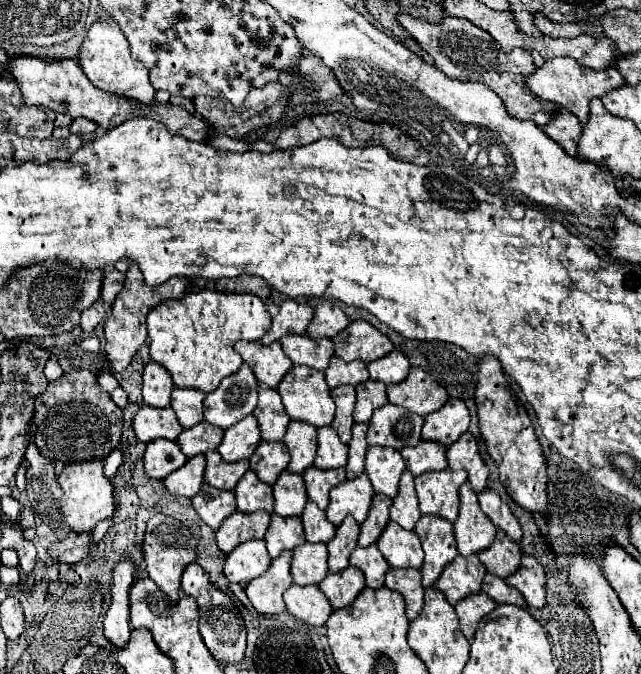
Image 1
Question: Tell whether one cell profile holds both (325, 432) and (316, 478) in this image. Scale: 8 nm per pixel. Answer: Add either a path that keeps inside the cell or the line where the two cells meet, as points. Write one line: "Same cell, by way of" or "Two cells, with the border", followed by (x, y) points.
Two cells, with the border (314, 464), (317, 467), (320, 467), (321, 469), (336, 469), (337, 467), (345, 467)

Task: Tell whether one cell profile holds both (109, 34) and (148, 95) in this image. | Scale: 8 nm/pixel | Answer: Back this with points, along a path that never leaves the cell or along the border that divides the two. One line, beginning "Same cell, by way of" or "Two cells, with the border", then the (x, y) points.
Same cell, by way of (142, 84)

